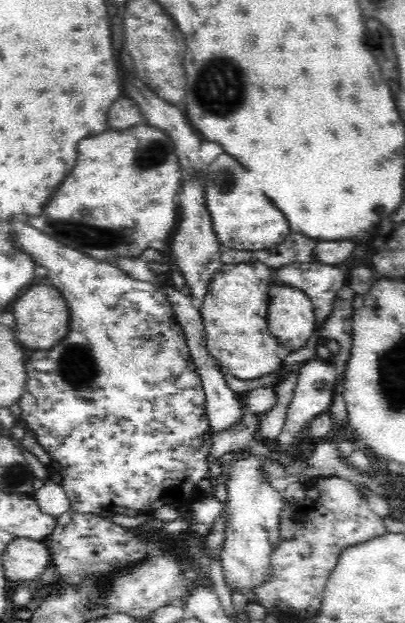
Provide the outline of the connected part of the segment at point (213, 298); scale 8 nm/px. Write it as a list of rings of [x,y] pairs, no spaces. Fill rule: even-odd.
[[[235,262],[223,264],[208,283],[200,309],[205,330],[208,351],[224,375],[234,375],[239,379],[259,379],[263,375],[275,373],[282,367],[283,356],[278,350],[279,343],[268,331],[267,314],[270,305],[270,288],[273,284],[274,269],[255,262]]]

